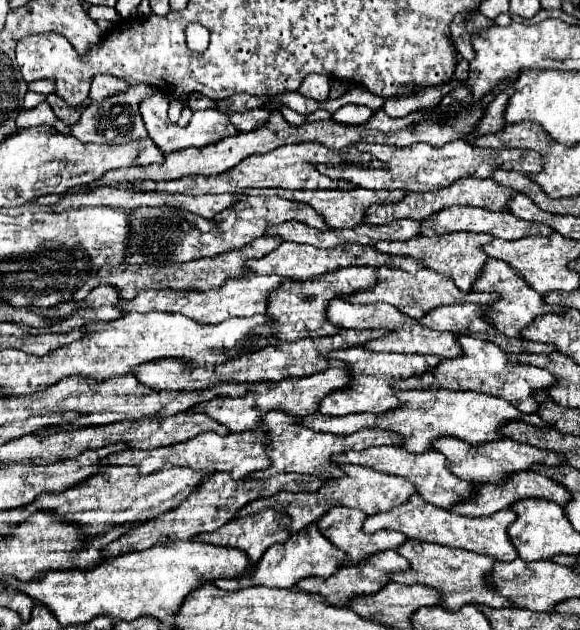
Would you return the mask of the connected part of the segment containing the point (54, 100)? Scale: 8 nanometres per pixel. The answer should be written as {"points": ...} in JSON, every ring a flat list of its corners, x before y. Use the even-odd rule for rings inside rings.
{"points":[[55,93,46,96,46,102,52,107,55,115,66,125,75,124,81,117,82,112,91,101,85,101,80,106,70,106]]}

